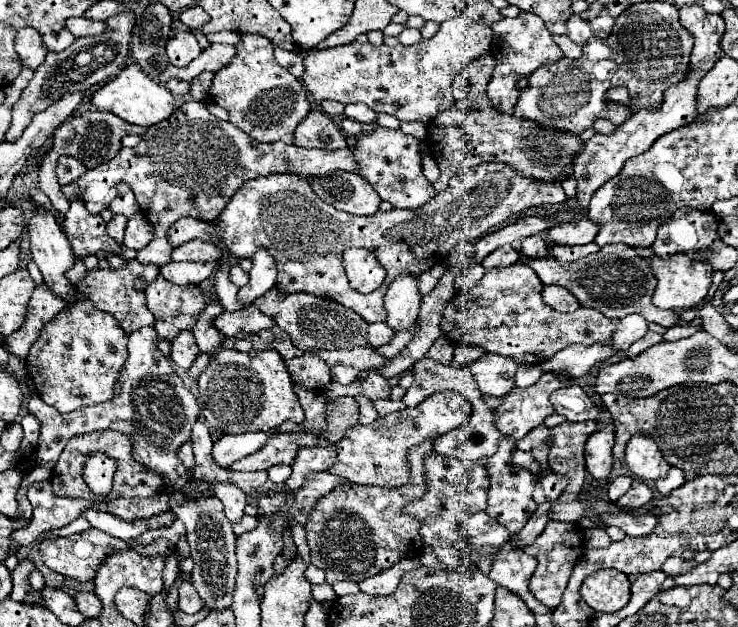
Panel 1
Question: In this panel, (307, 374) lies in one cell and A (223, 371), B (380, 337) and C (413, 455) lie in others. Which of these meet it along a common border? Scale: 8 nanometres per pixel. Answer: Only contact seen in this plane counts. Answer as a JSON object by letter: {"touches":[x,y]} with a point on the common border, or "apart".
{"A":{"touches":[288,372]},"B":"apart","C":"apart"}

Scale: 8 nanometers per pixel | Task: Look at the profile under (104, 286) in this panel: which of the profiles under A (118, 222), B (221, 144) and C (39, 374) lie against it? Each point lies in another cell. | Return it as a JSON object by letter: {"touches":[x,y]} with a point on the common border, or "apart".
{"A":"apart","B":{"touches":[146,263]},"C":{"touches":[108,314]}}

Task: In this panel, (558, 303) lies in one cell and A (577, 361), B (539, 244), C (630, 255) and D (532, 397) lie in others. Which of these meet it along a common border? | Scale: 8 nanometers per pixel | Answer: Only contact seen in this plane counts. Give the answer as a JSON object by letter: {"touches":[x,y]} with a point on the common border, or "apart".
{"A":"apart","B":"apart","C":{"touches":[567,289]},"D":"apart"}

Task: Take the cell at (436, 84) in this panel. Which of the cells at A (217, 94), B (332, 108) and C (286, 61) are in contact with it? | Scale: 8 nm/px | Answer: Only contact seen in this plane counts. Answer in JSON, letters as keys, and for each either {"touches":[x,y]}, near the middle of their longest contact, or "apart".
{"A":{"touches":[303,86]},"B":{"touches":[333,100]},"C":{"touches":[303,65]}}

